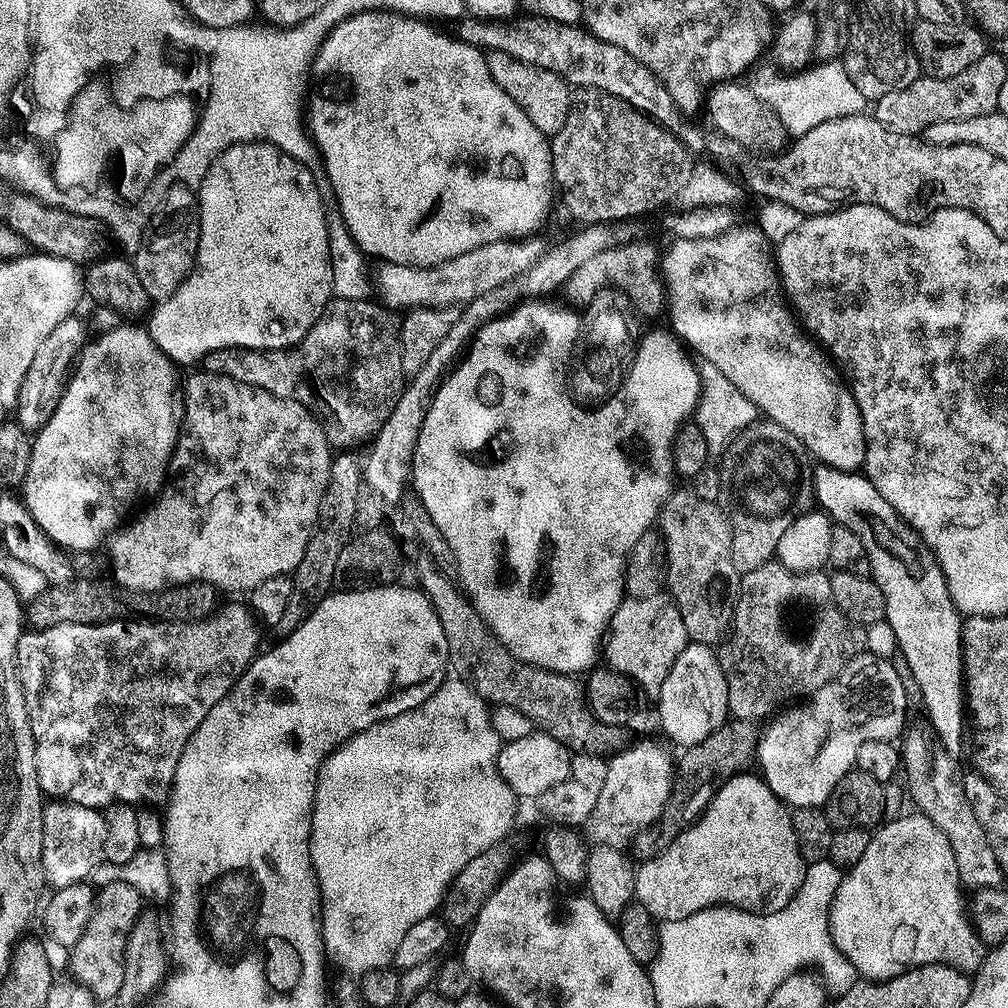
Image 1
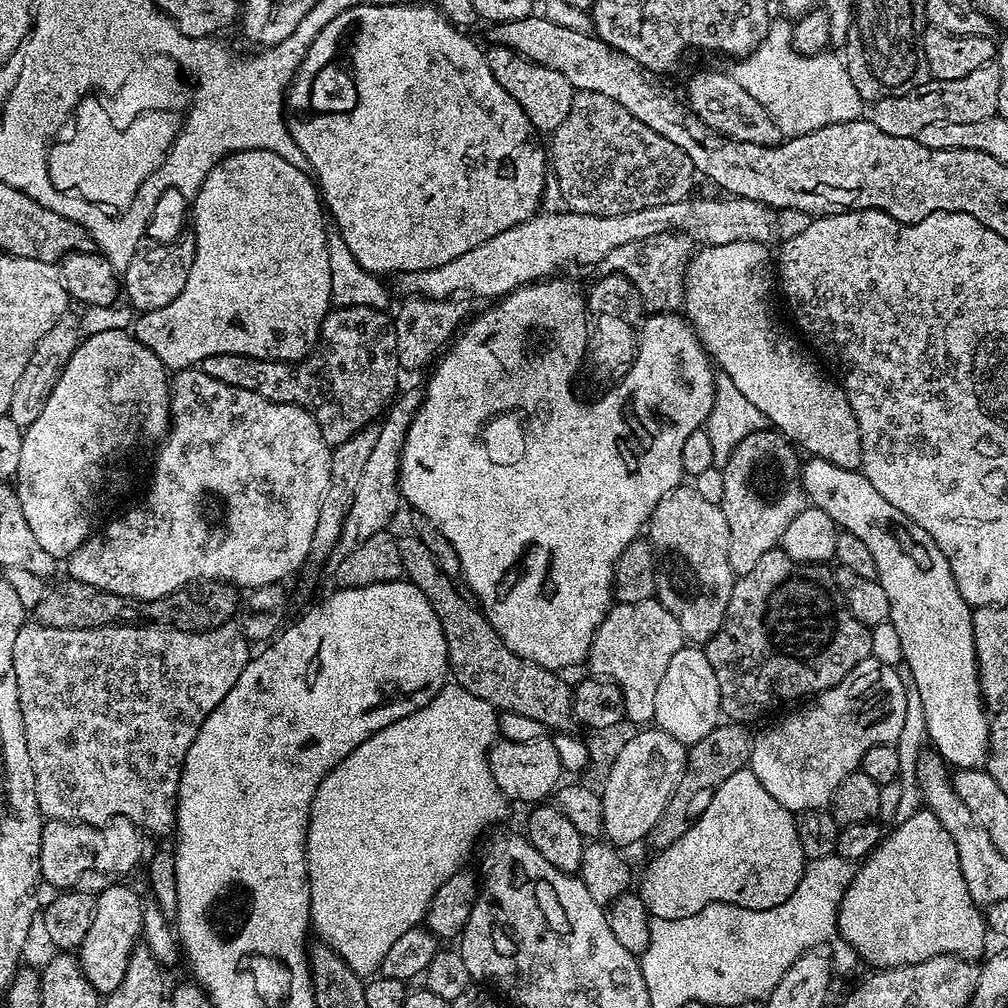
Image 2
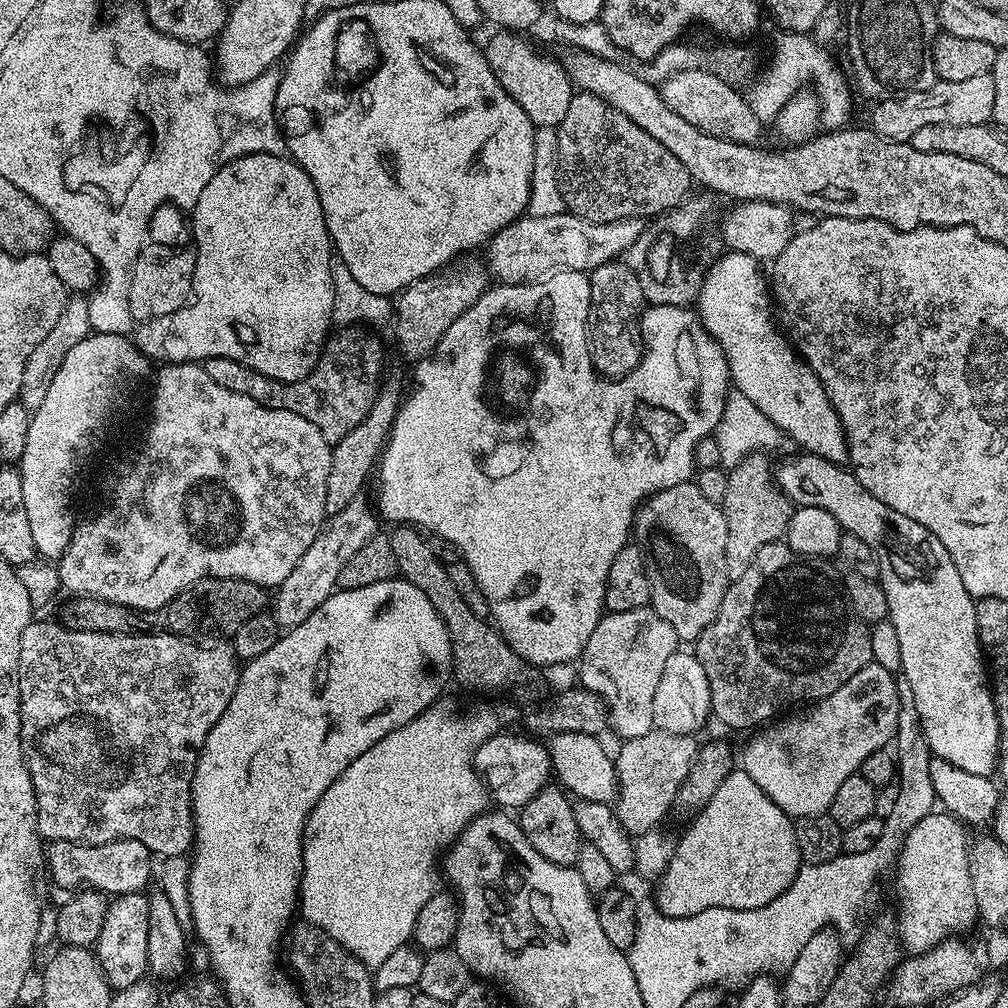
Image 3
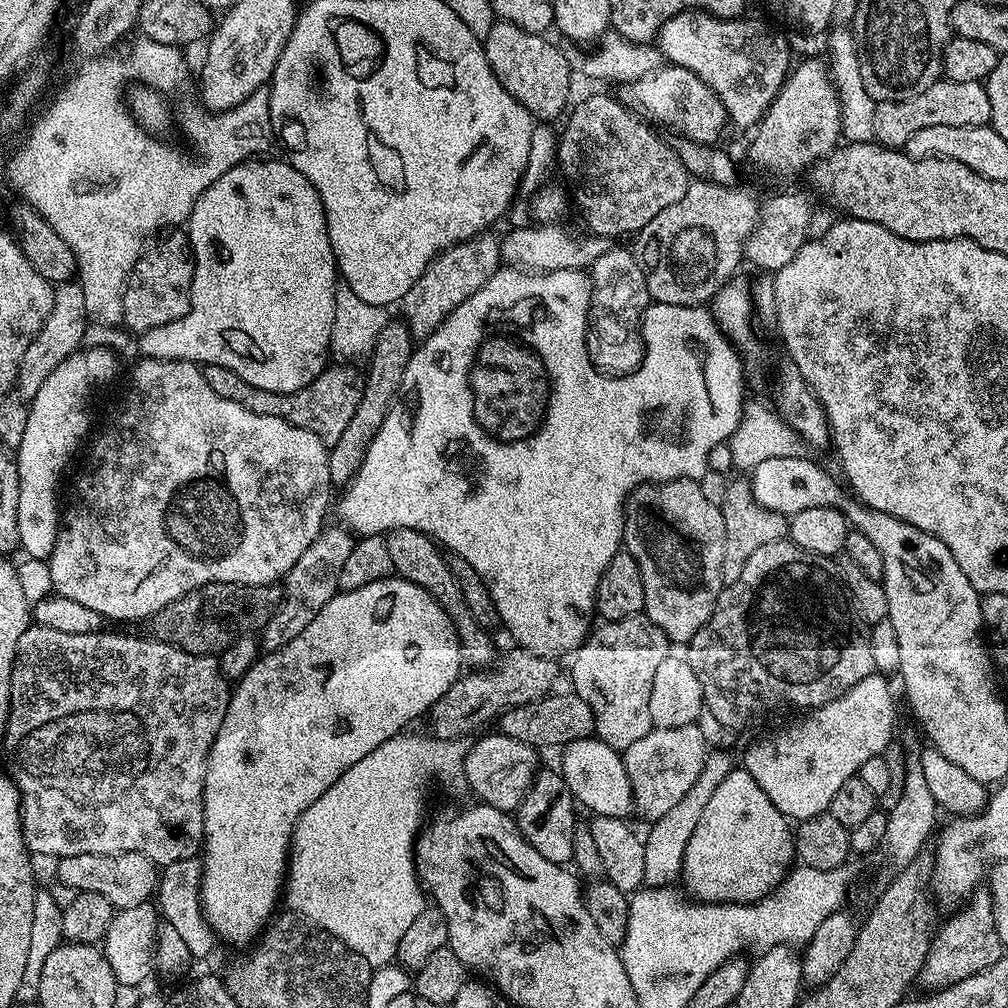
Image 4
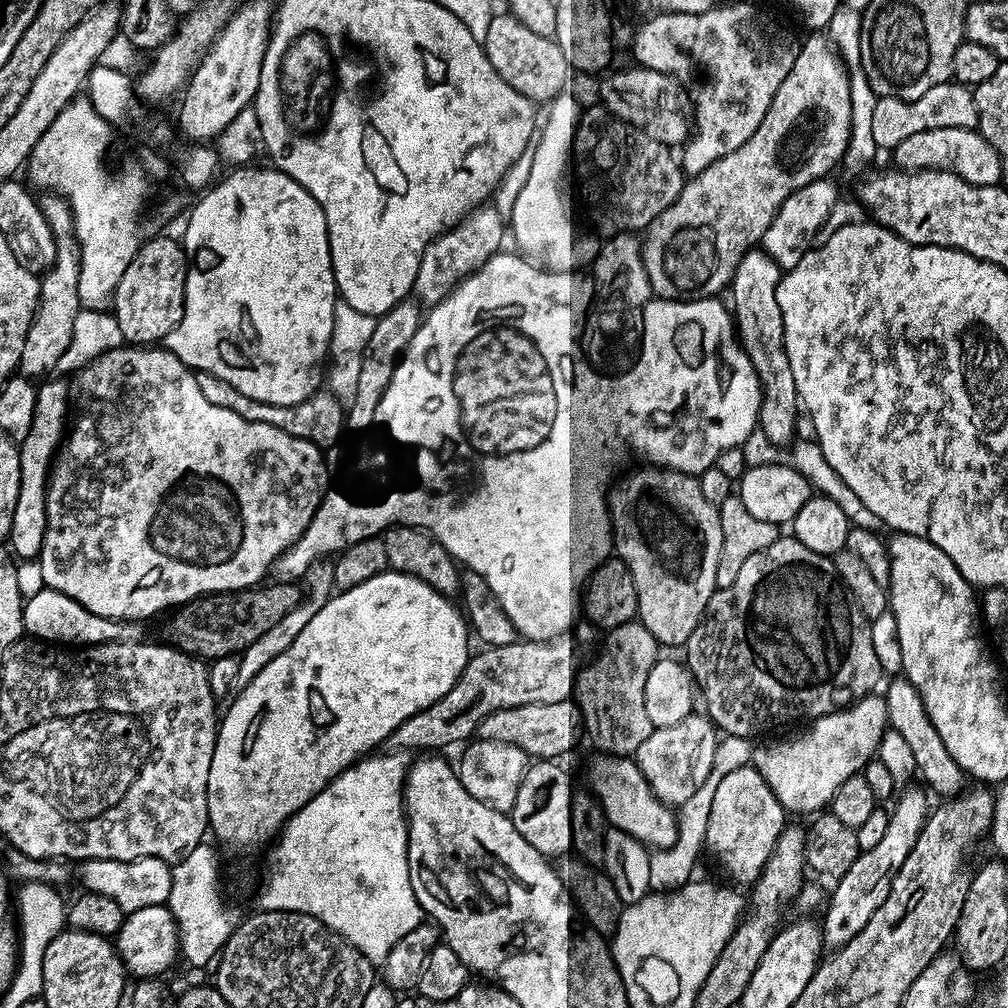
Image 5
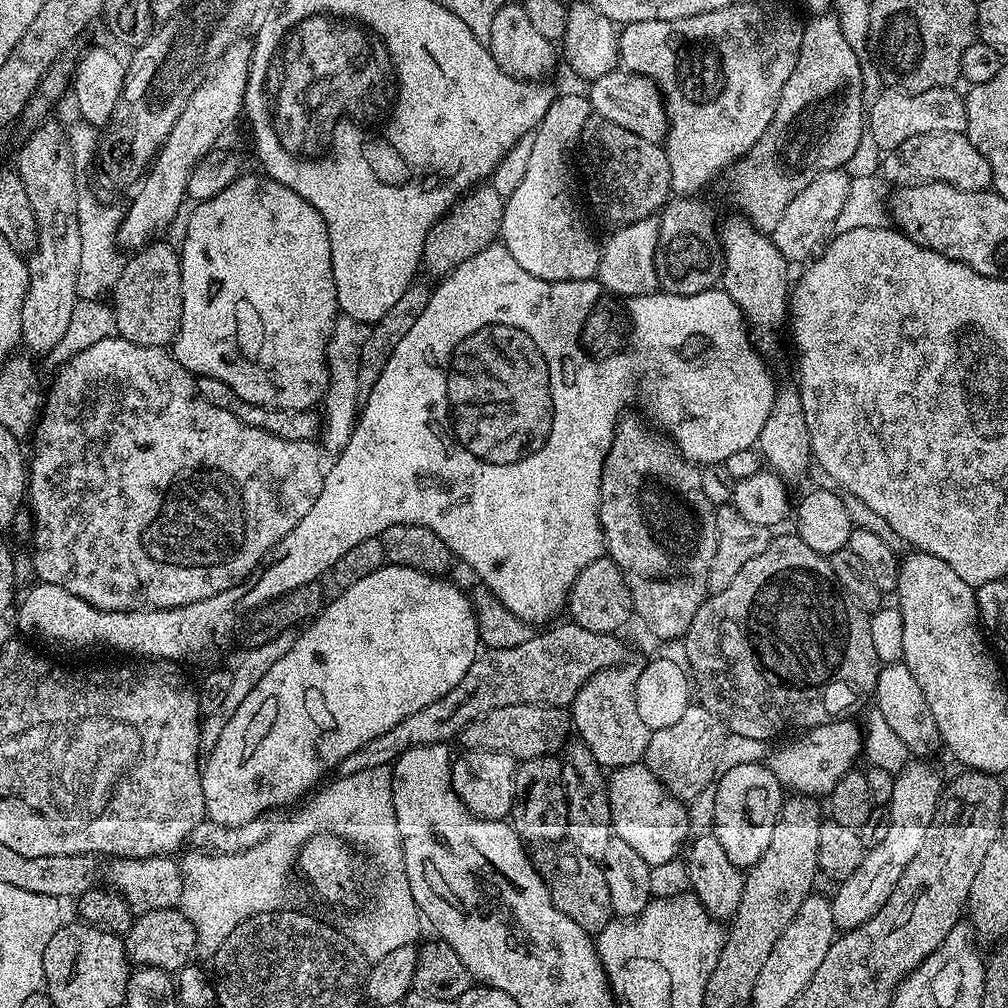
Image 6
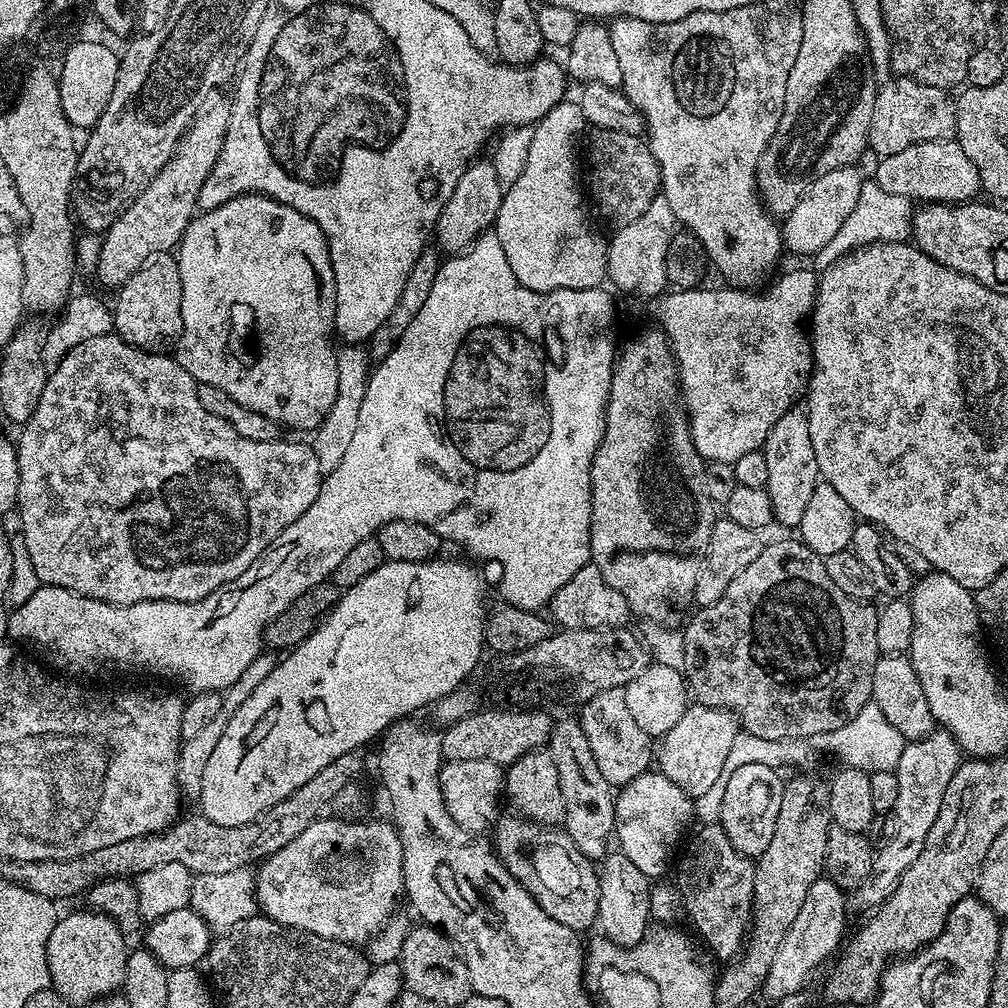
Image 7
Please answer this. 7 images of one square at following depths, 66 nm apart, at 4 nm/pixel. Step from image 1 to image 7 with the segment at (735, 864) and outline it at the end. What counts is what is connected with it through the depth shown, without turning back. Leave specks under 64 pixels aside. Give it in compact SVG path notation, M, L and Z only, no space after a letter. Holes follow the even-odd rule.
M747 764L731 769L724 780L722 794L722 810L718 821L722 830L726 830L726 838L744 856L759 858L770 846L770 838L774 838L774 826L778 826L778 806L782 806L782 790L784 780L777 769L761 764Z

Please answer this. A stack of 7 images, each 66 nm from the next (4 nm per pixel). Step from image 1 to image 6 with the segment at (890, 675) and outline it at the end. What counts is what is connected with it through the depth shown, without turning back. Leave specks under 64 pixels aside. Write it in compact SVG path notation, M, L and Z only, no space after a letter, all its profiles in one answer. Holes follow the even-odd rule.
M851 719L835 720L817 728L809 728L769 755L766 766L789 793L802 796L827 797L847 772L853 771L856 759L862 756L862 728Z

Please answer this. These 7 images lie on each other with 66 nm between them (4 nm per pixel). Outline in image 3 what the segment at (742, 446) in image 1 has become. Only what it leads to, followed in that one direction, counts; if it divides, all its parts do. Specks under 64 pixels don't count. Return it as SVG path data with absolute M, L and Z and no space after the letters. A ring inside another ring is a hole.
M763 451L742 458L733 468L727 469L726 496L723 502L726 518L726 574L729 581L742 578L746 566L754 562L754 554L762 546L775 544L787 533L794 505L774 483L774 464Z

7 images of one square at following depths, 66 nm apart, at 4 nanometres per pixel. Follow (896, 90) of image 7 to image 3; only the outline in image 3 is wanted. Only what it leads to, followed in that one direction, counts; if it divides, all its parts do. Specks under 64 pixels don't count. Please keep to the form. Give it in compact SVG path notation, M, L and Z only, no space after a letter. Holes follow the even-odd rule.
M991 72L977 74L962 82L937 80L930 90L908 92L905 96L895 96L889 100L878 100L871 105L870 127L887 140L911 141L912 135L922 126L978 126L992 120L994 110L994 78Z

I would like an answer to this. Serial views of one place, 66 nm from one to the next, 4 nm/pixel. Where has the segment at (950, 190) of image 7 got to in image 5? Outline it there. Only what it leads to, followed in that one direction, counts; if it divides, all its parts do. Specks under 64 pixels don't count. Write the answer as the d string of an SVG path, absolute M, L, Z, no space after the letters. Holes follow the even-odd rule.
M946 126L938 130L922 130L922 134L910 134L903 142L898 142L894 150L896 156L895 167L905 172L925 172L927 168L938 168L941 172L953 172L958 174L966 182L977 184L978 186L999 185L1001 183L1002 162L998 150L976 128L955 128Z

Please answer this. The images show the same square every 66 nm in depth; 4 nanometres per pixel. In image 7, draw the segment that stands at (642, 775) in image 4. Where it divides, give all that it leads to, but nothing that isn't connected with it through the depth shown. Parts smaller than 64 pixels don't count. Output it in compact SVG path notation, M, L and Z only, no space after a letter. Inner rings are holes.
M693 703L682 718L670 726L668 733L659 737L658 751L654 756L655 763L660 763L658 771L687 796L701 796L725 775L726 754L730 754L730 746L734 746L737 731L738 721L731 712Z

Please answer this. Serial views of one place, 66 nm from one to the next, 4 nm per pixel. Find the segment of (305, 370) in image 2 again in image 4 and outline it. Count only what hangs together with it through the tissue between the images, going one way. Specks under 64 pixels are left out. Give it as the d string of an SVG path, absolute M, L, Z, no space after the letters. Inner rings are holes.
M213 364L203 365L202 371L206 378L206 383L210 385L210 390L214 394L220 394L222 398L228 398L230 402L238 402L258 414L270 414L290 422L294 426L302 426L302 430L310 430L310 434L318 434L322 442L331 445L338 442L342 430L354 418L354 410L358 410L360 401L360 389L362 387L361 377L350 369L350 366L329 366L324 369L310 386L302 390L286 394L274 394L268 390L258 390L250 386L250 382L242 382L234 370L226 370L226 366L214 366Z

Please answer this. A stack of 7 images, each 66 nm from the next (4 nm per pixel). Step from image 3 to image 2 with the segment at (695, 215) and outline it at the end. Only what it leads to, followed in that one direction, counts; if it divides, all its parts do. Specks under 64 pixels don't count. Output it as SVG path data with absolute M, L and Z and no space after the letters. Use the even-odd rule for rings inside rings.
M663 232L654 238L638 242L626 242L626 246L618 246L618 250L610 250L610 254L606 254L602 262L603 271L625 276L644 303L645 313L664 314L669 310L679 309L686 290L686 255L684 256L683 242L685 243L679 235L671 232Z

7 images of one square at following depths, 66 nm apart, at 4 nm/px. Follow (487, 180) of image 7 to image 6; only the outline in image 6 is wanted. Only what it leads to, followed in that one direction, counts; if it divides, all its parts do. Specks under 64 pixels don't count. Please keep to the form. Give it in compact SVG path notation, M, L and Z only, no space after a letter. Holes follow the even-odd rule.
M484 182L475 188L468 189L426 234L424 243L424 258L422 261L425 269L443 278L457 268L466 258L474 258L486 246L497 243L502 226L502 214L504 213L505 197L500 196L501 189L491 183Z

